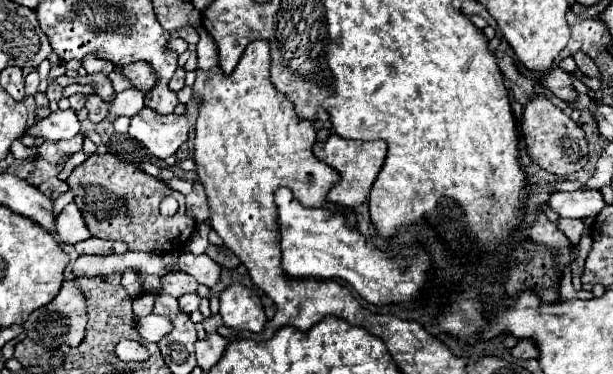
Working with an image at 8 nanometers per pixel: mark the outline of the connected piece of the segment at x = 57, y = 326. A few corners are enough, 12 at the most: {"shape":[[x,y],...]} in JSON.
{"shape":[[64,281],[48,305],[22,327],[54,351],[78,347],[86,329],[86,299]]}

